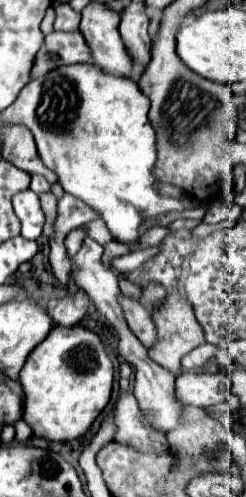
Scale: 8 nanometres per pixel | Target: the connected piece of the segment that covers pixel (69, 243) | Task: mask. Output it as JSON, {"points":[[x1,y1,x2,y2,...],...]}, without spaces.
{"points":[[75,229,75,231,71,231,71,233,67,235,67,239,65,239,65,247,67,247,69,257,71,257,71,255,75,255,75,253,79,251,79,247,81,247,83,239,85,239,85,233,83,233,83,231,79,231,79,229]]}

